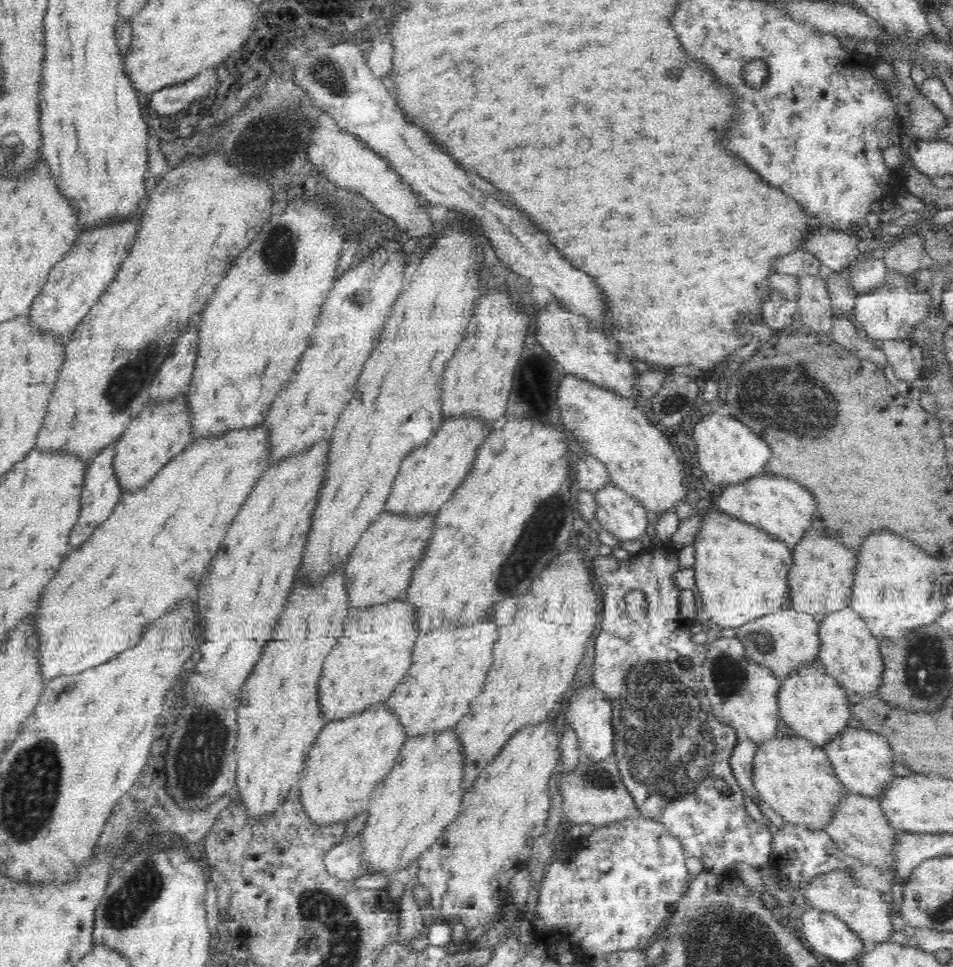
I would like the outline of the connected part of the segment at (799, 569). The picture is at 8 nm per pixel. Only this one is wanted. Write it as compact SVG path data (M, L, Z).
M808 532L808 538L792 549L794 566L790 570L788 583L793 609L819 619L826 614L848 608L858 566L856 550L830 538L818 538L814 532Z

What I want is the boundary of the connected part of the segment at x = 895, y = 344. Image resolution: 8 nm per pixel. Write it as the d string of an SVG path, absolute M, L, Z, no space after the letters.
M907 336L883 340L881 349L886 353L889 365L900 380L920 381L924 368L922 349Z

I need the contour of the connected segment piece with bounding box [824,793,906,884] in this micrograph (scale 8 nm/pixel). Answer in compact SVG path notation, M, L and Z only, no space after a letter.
M851 793L842 800L842 804L834 812L832 824L824 828L832 837L832 840L840 847L840 850L852 858L857 858L860 865L873 866L879 872L894 872L894 883L904 884L906 880L897 876L898 859L898 836L902 830L898 831L892 827L880 798L874 799L865 796L858 796Z

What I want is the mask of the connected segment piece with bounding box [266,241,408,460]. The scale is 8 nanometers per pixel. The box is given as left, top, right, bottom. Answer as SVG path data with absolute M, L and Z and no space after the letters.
M386 241L374 248L356 268L348 270L336 280L332 291L322 304L316 326L310 333L308 350L298 359L298 364L295 364L292 371L292 378L280 390L266 418L266 422L272 422L272 444L276 444L274 460L284 458L284 454L296 454L296 450L304 450L304 446L310 446L312 442L316 442L316 438L324 438L324 434L334 432L340 414L350 404L352 394L356 392L356 382L364 368L364 362L368 360L370 352L378 346L388 314L398 299L398 294L402 292L402 270L406 270L406 266L408 256L402 243Z

